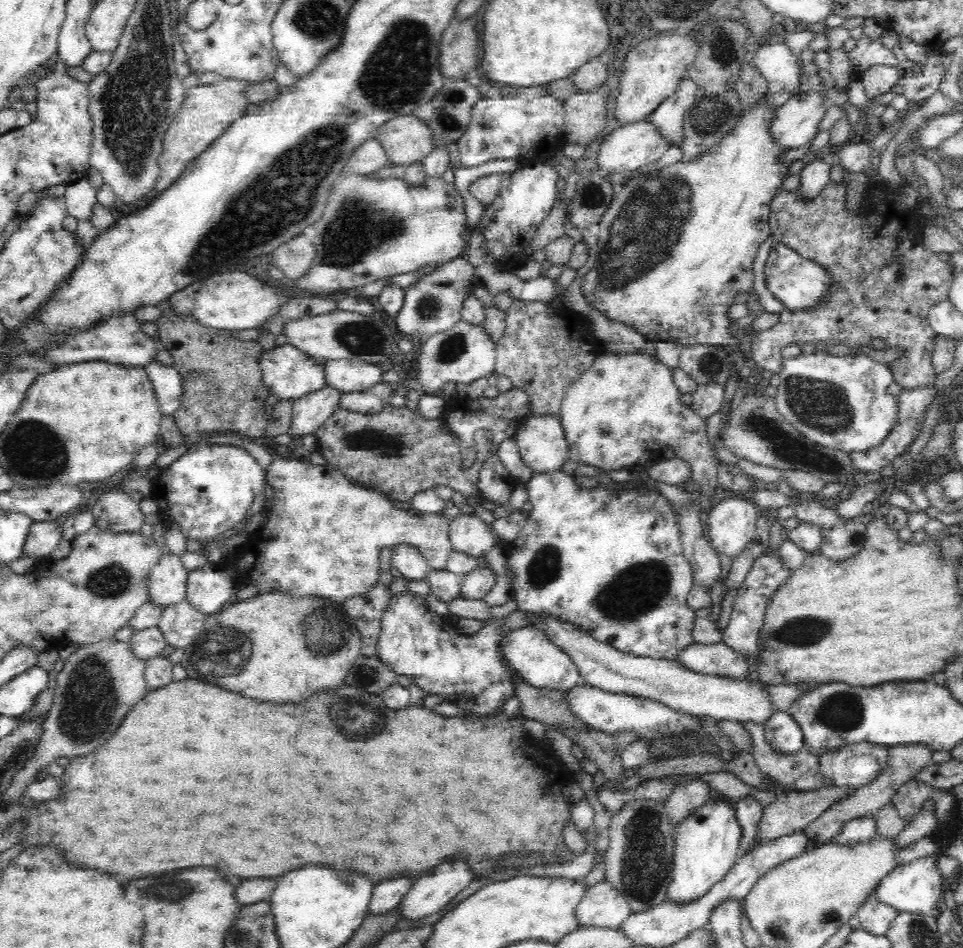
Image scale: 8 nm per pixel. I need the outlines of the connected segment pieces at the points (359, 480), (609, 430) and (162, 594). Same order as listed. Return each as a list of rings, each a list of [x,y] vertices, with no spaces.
[[[389,404],[378,414],[347,412],[337,406],[336,411],[324,422],[324,426],[315,433],[315,436],[318,439],[317,451],[326,462],[340,470],[351,484],[378,490],[391,500],[410,502],[417,492],[434,489],[436,486],[448,486],[461,492],[465,497],[478,496],[479,470],[490,456],[492,448],[490,434],[492,434],[490,430],[483,429],[475,434],[477,459],[476,464],[468,470],[463,470],[461,466],[458,437],[453,435],[450,429],[446,429],[444,424],[440,423],[440,419],[424,418],[414,405],[405,404],[400,408],[393,408]]]
[[[604,352],[597,356],[590,368],[565,392],[557,414],[569,447],[569,458],[578,464],[611,472],[647,466],[650,458],[656,461],[662,457],[658,454],[662,446],[670,446],[670,450],[674,450],[673,456],[687,462],[691,468],[690,479],[698,487],[698,492],[713,500],[720,484],[717,482],[718,460],[706,432],[707,422],[680,401],[680,393],[672,382],[670,370],[648,354]]]
[[[174,553],[161,555],[148,577],[148,601],[163,609],[186,599],[186,576],[180,557]]]

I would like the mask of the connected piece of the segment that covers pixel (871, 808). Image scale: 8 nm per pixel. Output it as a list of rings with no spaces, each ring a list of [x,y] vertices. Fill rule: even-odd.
[[[894,745],[888,747],[888,762],[884,766],[880,776],[877,776],[870,784],[857,788],[850,796],[839,800],[834,806],[825,810],[814,822],[811,822],[803,831],[813,846],[825,845],[832,836],[840,834],[842,827],[851,820],[864,817],[873,817],[877,812],[889,803],[890,798],[896,794],[904,783],[912,780],[922,768],[931,763],[933,751],[926,745]]]

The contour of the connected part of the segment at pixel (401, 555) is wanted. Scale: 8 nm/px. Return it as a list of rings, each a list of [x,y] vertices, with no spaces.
[[[398,544],[392,548],[392,566],[395,566],[408,581],[426,579],[428,563],[414,544]]]

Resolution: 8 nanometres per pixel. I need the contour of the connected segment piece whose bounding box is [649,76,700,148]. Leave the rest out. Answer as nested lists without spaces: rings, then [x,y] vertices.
[[[684,78],[678,90],[658,104],[658,108],[649,116],[650,123],[656,127],[658,135],[668,143],[668,148],[681,144],[685,139],[685,114],[694,104],[699,87],[688,78]]]

